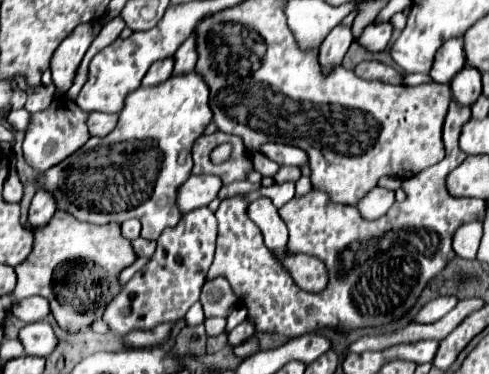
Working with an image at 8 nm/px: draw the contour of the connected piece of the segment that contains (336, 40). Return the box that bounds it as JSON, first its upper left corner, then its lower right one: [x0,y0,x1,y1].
[318,25,354,75]

